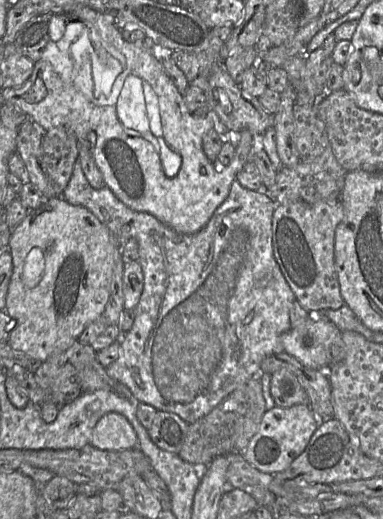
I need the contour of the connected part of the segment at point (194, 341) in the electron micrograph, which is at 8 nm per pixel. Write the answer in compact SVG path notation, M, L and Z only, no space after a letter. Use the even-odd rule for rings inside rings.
M79 161L75 163L72 176L61 197L73 205L86 208L93 213L115 236L120 249L128 239L135 239L139 246L138 262L144 275L144 286L140 300L134 309L135 318L131 329L120 336L121 351L119 357L109 367L107 375L127 386L136 401L151 405L158 411L174 413L185 422L191 424L211 412L234 390L253 377L257 377L261 370L261 362L268 356L284 351L281 336L292 329L290 309L296 301L295 296L286 282L273 254L272 246L272 216L276 206L269 193L252 191L241 186L235 180L225 201L215 210L207 225L198 233L183 235L162 223L155 216L135 211L119 200L106 185L100 189L93 188L86 179Z

